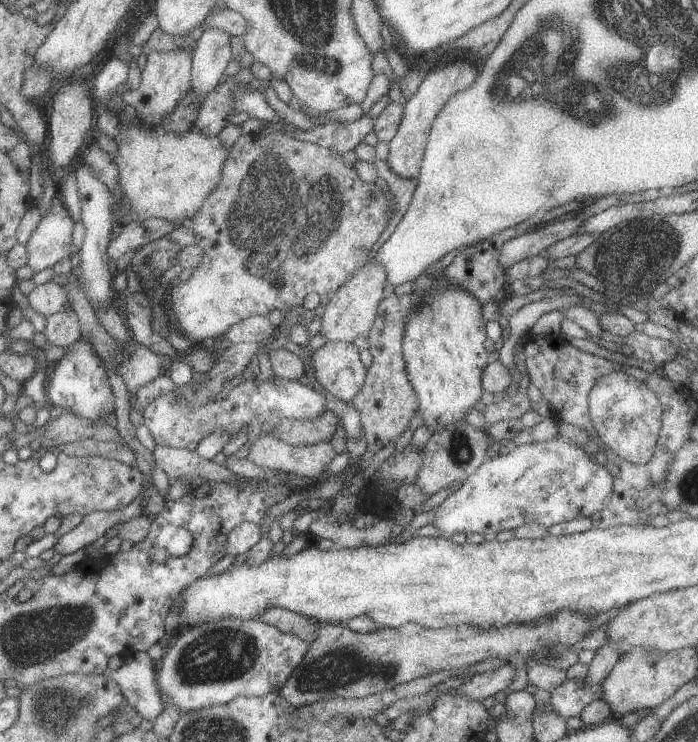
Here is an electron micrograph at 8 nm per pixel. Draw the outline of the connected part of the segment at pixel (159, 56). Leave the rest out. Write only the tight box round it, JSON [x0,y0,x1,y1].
[122,48,192,127]

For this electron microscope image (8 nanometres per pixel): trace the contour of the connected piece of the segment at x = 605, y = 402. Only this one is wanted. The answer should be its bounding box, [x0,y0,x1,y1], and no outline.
[589,372,663,465]

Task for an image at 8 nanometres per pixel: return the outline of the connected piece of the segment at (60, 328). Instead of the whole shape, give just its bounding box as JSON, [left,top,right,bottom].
[43,307,80,348]

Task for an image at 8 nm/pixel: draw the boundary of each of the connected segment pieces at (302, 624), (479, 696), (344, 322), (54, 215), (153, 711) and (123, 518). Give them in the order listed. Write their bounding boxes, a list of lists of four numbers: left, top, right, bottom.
[[257,608,319,644],[458,662,516,701],[320,259,386,342],[25,191,79,274],[103,652,166,722],[53,498,144,555]]

